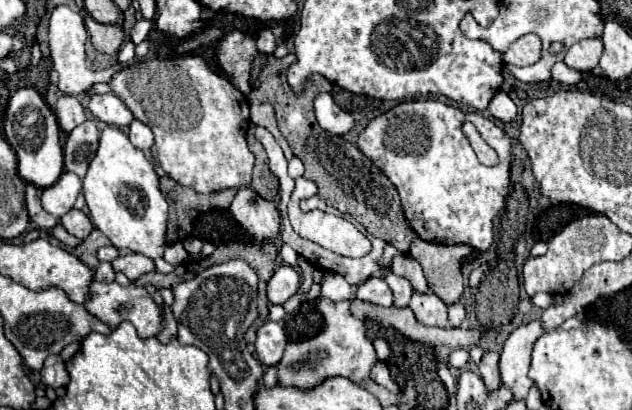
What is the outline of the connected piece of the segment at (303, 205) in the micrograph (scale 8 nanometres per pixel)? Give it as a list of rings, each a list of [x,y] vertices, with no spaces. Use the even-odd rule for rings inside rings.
[[[312,197],[312,199],[302,199],[300,201],[300,209],[302,211],[314,211],[314,209],[320,209],[320,211],[326,211],[326,213],[334,213],[334,215],[342,215],[338,209],[334,209],[334,207],[330,207],[330,205],[326,205],[320,197]]]

